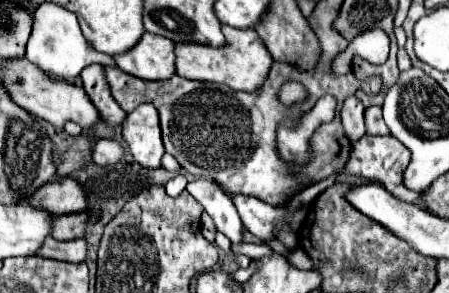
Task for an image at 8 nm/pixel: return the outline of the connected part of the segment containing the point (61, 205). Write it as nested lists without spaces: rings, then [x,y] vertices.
[[[62,177],[62,179],[46,183],[28,199],[28,203],[34,207],[44,207],[46,211],[54,215],[78,213],[78,211],[88,209],[84,191],[80,183],[76,183],[76,179],[72,177]]]

